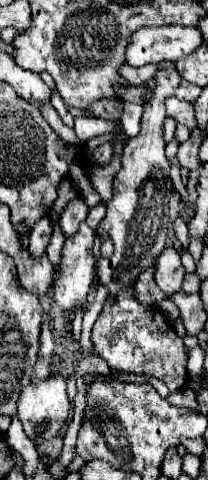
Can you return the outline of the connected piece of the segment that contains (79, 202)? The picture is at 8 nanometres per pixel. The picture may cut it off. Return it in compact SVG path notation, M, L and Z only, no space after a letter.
M80 195L74 197L74 199L70 199L68 205L66 205L66 209L60 215L60 225L62 225L64 235L66 237L74 235L78 231L78 225L86 219L86 215L88 215L88 205L84 203L84 199Z

